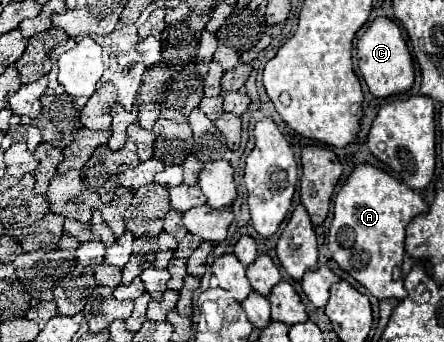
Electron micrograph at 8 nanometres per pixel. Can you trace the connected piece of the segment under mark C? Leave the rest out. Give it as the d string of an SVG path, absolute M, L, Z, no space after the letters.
M379 16L375 18L369 28L363 32L363 36L357 42L357 60L359 60L359 72L365 78L369 90L373 96L387 98L391 94L405 92L413 86L415 80L415 70L413 70L413 58L407 48L407 42L403 40L403 34L399 26L385 18Z

